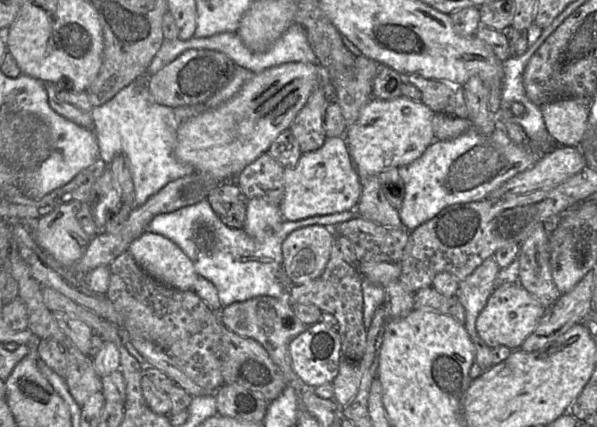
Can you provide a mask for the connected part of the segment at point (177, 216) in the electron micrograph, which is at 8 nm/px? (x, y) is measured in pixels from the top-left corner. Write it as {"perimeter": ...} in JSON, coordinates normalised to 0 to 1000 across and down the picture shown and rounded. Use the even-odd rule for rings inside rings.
{"perimeter":[[[347,466],[286,499],[260,506],[246,541],[273,550],[298,574],[322,611],[333,646],[353,658],[365,679],[374,719],[432,693],[477,698],[479,679],[466,660],[462,642],[474,621],[472,569],[491,541],[538,527],[558,534],[564,525],[593,511],[593,492],[551,504],[523,506],[497,518],[476,518],[472,532],[454,555],[432,564],[405,534],[385,534],[357,494]]]}

